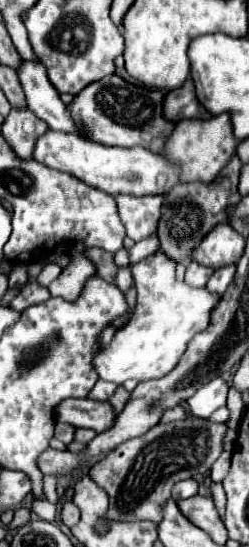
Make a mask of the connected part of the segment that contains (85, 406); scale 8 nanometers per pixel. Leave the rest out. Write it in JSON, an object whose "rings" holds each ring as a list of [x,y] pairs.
{"rings":[[[69,398],[55,408],[55,420],[67,422],[77,428],[91,428],[97,434],[109,430],[115,422],[115,410],[109,402],[89,398]]]}

